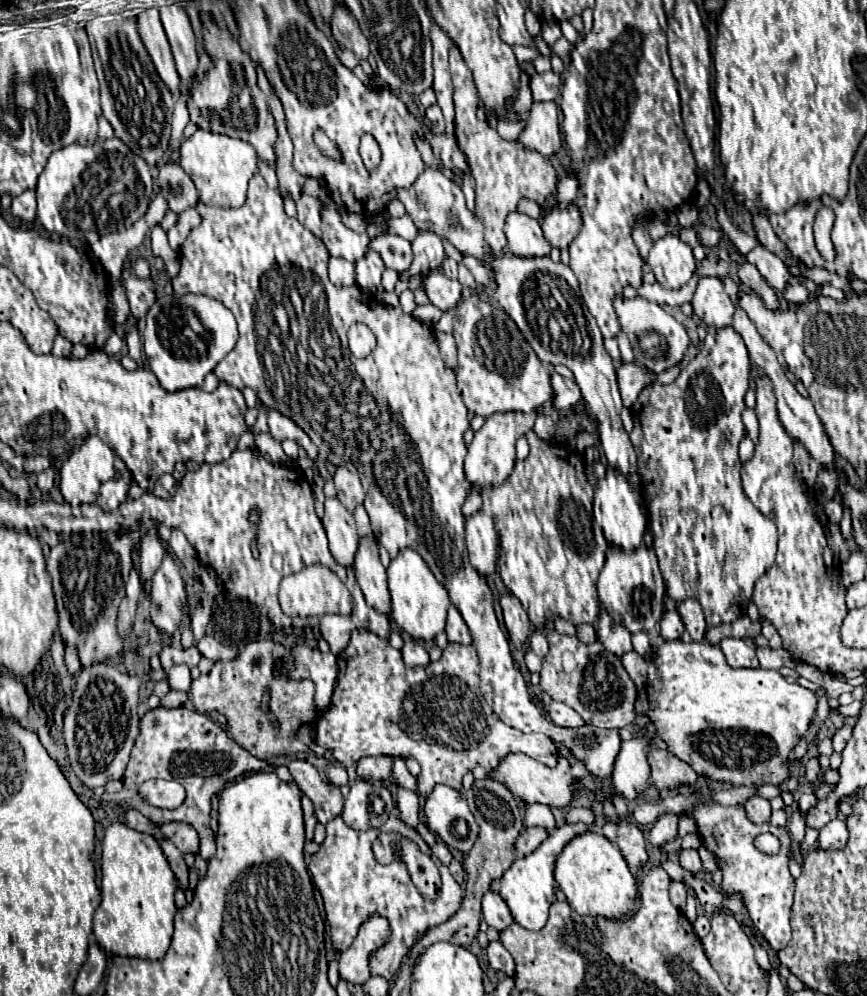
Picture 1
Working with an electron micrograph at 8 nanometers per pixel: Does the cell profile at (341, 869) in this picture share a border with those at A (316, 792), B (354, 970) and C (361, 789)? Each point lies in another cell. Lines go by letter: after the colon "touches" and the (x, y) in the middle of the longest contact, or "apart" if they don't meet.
A: touches (332, 817)
B: touches (381, 946)
C: touches (352, 827)

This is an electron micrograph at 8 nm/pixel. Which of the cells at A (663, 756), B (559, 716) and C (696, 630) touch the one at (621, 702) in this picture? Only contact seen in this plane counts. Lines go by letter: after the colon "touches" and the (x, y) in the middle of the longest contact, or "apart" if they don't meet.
A: apart
B: touches (564, 704)
C: apart

